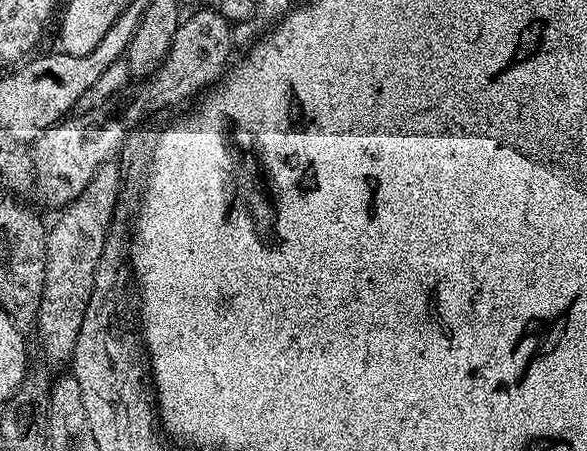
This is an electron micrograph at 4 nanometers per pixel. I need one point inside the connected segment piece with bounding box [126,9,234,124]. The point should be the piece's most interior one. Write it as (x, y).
(201, 47)

